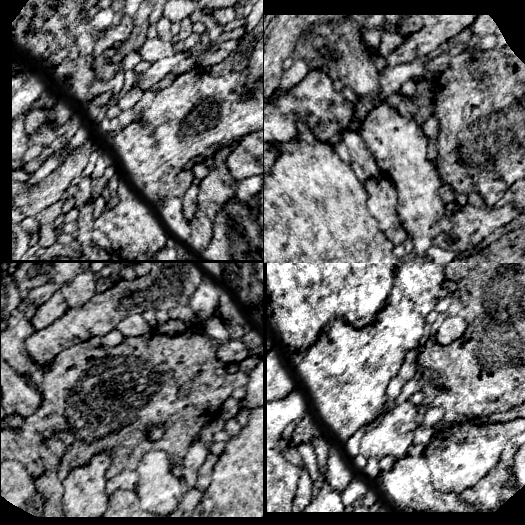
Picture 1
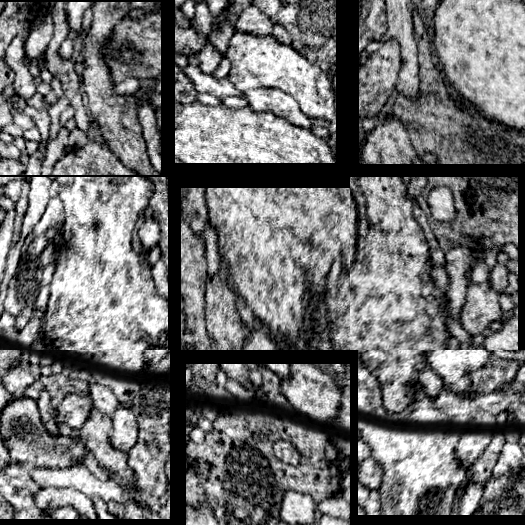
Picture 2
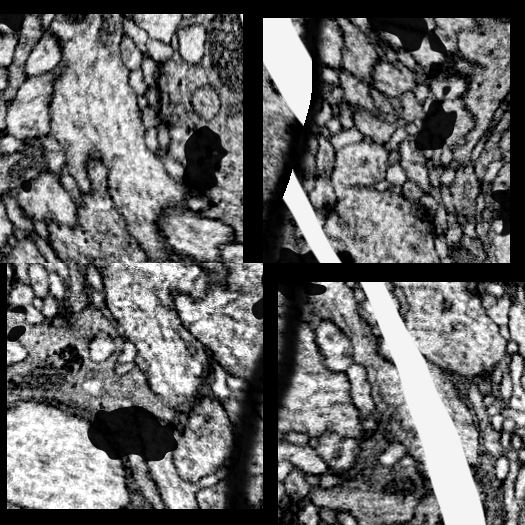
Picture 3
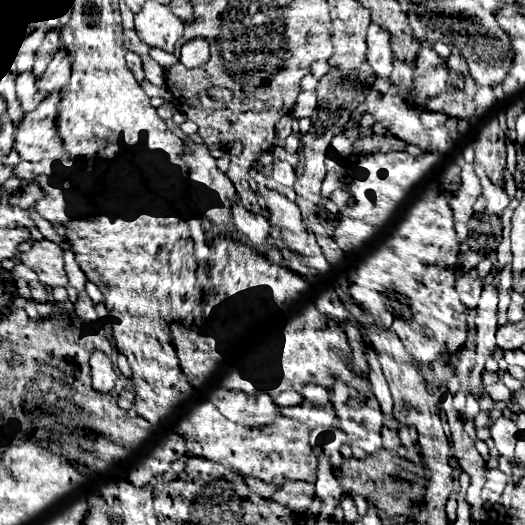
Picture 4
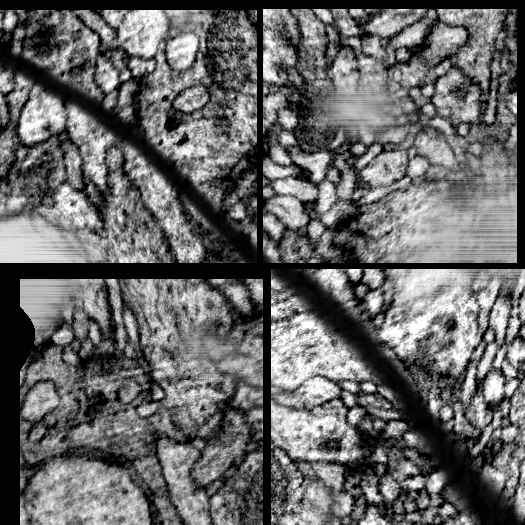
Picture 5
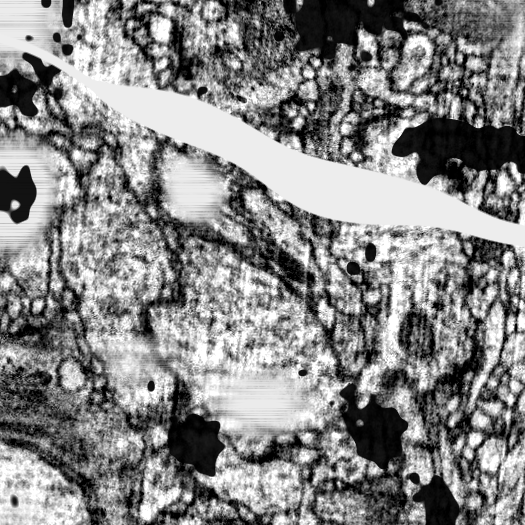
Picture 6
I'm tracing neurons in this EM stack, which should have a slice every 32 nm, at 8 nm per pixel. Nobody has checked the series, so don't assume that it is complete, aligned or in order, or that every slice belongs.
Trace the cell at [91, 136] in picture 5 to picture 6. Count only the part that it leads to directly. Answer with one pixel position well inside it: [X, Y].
[94, 71]

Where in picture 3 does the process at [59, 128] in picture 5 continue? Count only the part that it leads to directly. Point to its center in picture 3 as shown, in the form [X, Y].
[26, 117]

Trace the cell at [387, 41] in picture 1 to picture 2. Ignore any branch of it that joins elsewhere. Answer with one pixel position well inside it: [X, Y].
[203, 21]

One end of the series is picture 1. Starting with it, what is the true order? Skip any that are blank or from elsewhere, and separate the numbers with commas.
1, 6, 4, 2, 3, 5

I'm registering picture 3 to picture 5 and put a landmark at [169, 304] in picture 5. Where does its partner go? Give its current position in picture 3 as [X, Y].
[142, 265]

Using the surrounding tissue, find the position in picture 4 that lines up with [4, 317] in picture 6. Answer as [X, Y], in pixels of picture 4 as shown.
[28, 299]

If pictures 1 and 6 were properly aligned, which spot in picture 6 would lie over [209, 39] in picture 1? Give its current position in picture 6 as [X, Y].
[475, 407]

